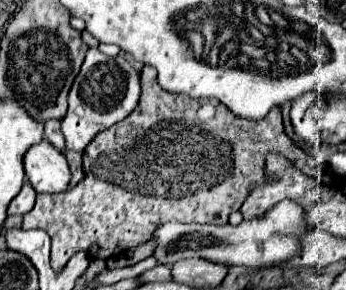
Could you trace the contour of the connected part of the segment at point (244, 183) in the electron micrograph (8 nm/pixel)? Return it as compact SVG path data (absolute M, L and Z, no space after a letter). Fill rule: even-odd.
M152 65L142 69L140 83L142 97L134 113L102 131L86 147L84 179L74 189L64 191L64 195L38 195L34 209L24 215L22 229L44 229L52 237L52 269L56 271L62 269L62 265L66 265L68 259L78 251L86 251L90 257L98 259L120 257L130 247L146 243L154 229L166 221L226 225L230 213L240 209L248 191L258 187L264 179L266 153L282 153L302 173L312 177L318 177L324 171L324 163L296 147L294 141L284 133L280 107L272 109L268 117L260 121L240 119L216 99L192 99L188 95L164 91L156 81L156 69Z

